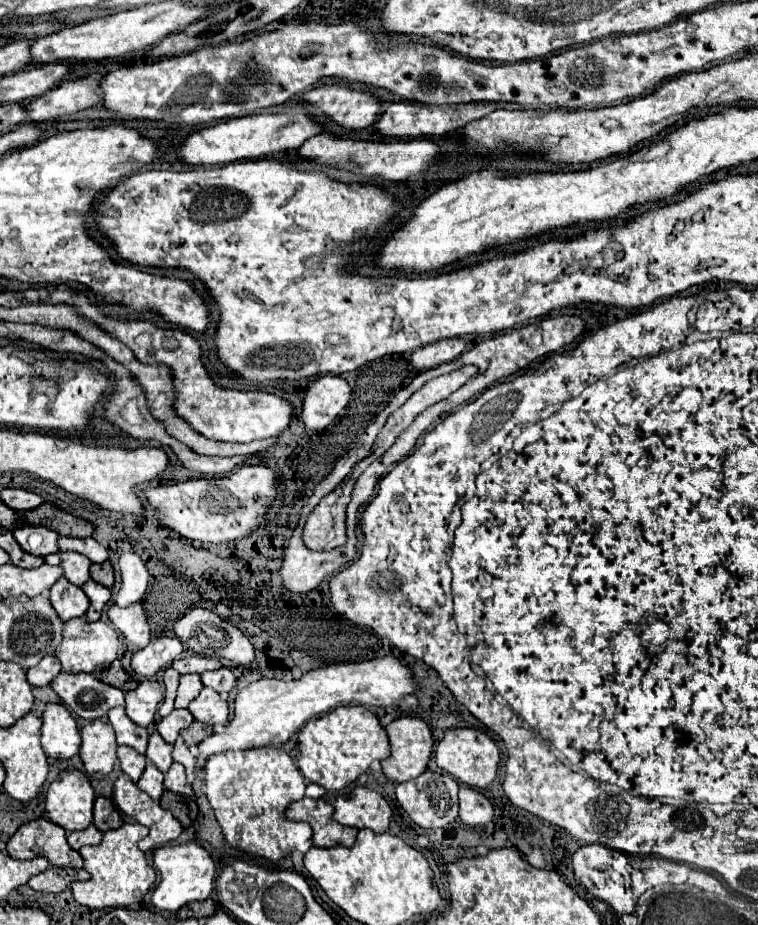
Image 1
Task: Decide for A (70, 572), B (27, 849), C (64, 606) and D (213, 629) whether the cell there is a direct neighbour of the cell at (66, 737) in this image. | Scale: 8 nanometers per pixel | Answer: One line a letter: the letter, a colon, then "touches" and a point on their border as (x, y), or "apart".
A: apart
B: apart
C: apart
D: apart

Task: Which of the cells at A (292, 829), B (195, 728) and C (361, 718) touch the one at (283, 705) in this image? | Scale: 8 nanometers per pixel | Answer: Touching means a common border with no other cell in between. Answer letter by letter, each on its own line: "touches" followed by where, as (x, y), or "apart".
A: touches (238, 750)
B: touches (204, 739)
C: touches (334, 709)

